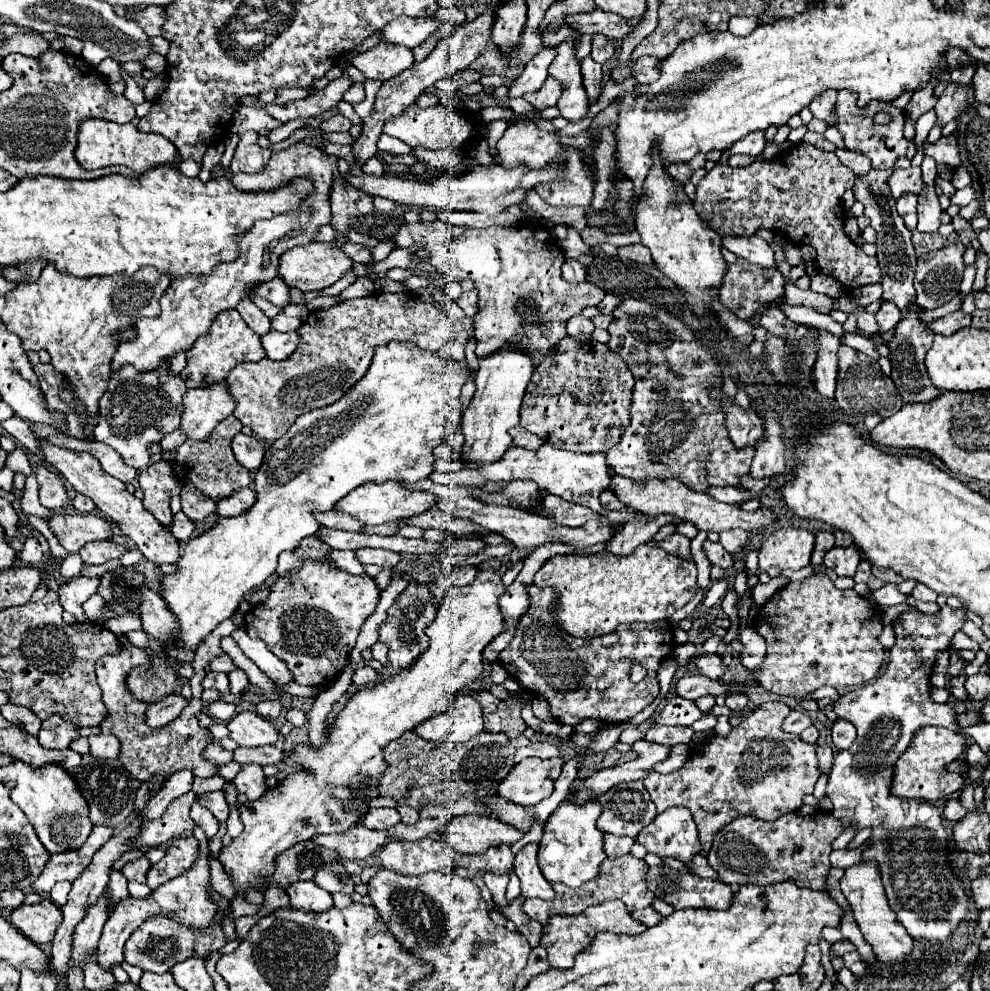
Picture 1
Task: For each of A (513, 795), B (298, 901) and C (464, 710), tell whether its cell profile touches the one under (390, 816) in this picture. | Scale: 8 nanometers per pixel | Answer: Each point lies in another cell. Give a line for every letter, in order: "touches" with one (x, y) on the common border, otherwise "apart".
A: apart
B: apart
C: apart

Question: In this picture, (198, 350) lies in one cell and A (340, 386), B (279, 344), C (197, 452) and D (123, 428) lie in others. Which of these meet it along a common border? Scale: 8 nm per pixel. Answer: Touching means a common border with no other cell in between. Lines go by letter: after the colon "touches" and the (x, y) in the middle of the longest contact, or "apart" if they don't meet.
A: touches (243, 362)
B: touches (262, 345)
C: apart
D: touches (183, 381)

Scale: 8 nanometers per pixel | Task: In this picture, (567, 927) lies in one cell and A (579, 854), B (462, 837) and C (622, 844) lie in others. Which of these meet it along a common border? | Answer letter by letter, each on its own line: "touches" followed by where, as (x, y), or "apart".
A: apart
B: apart
C: apart

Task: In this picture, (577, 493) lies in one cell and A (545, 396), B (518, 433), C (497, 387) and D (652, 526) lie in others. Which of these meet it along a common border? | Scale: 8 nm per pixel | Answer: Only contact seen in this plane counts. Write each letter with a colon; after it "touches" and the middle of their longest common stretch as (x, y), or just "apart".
A: touches (573, 450)
B: touches (529, 448)
C: touches (499, 458)
D: touches (632, 519)

